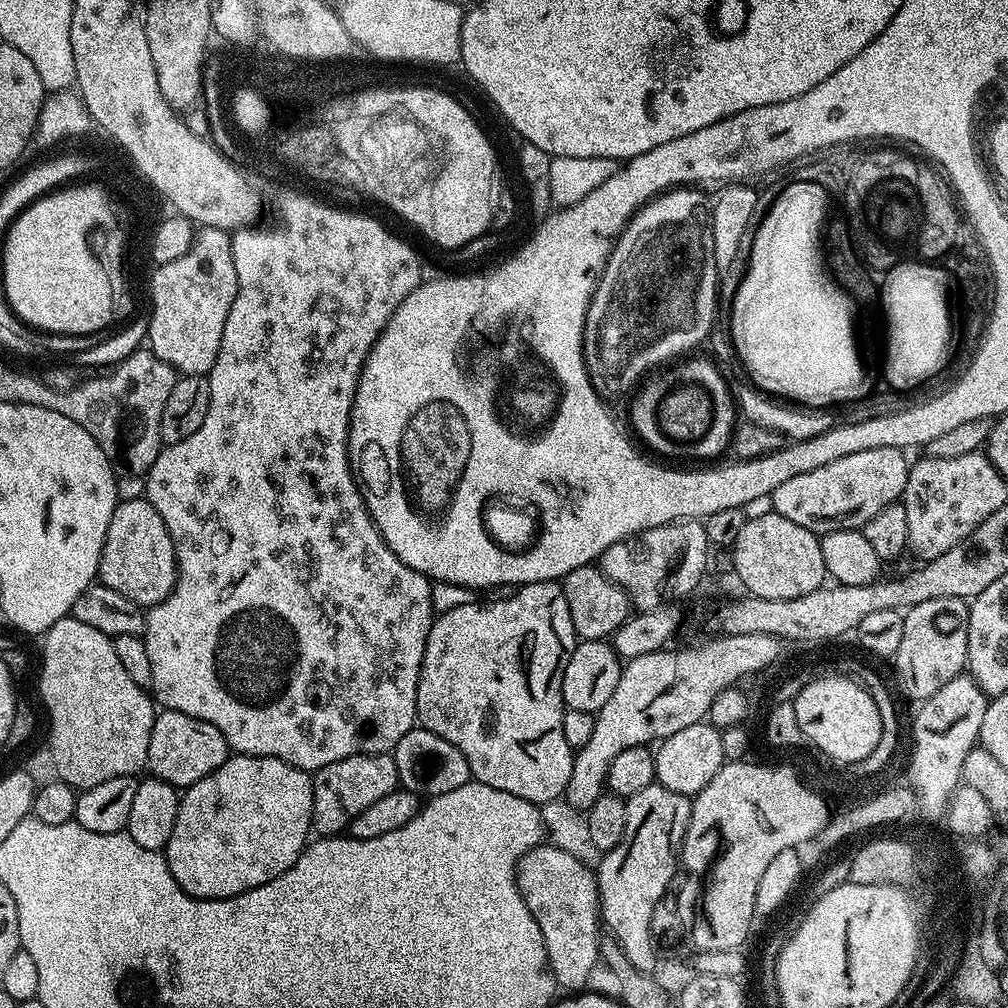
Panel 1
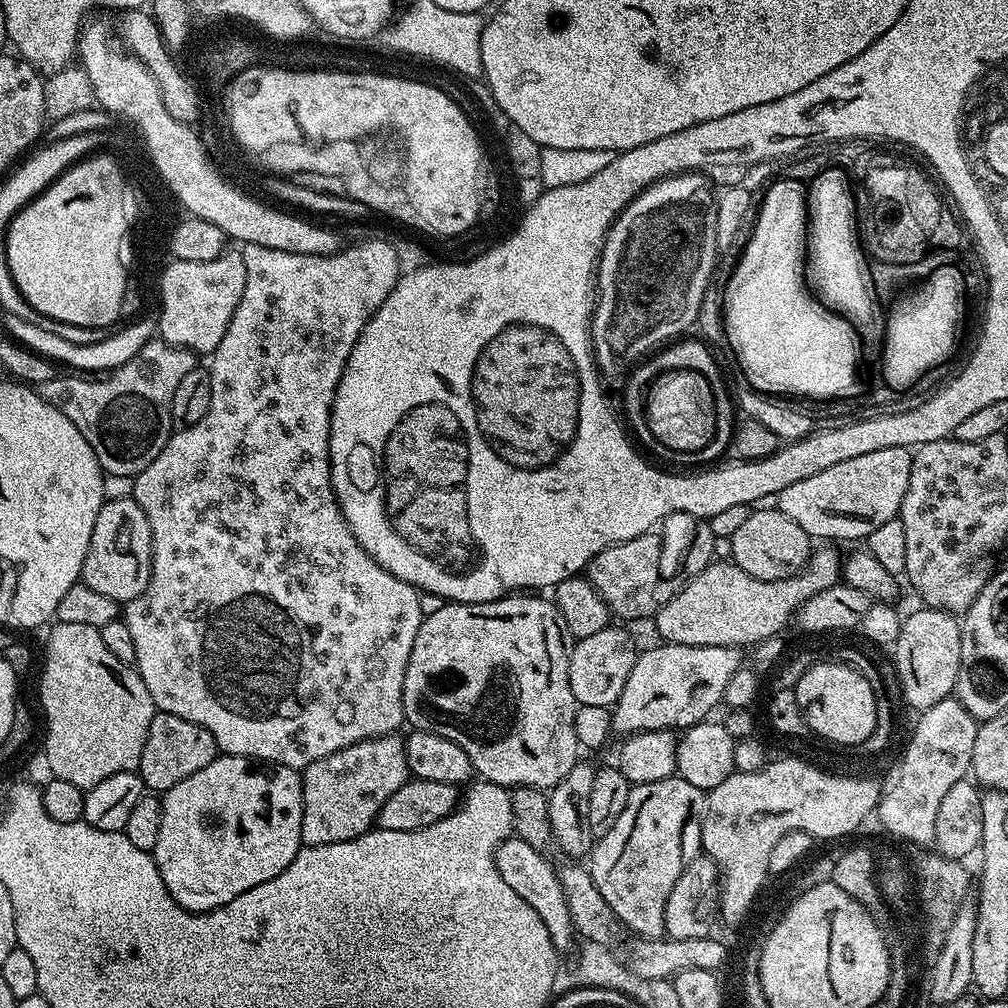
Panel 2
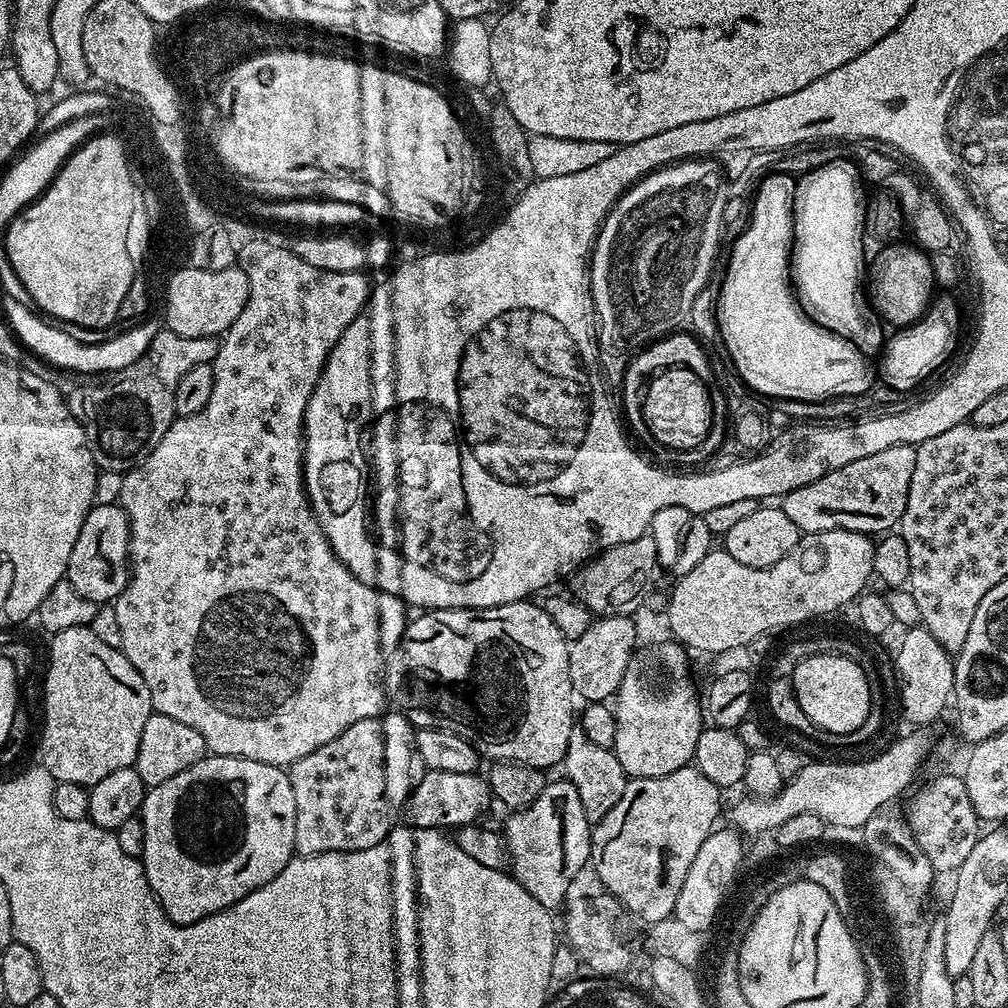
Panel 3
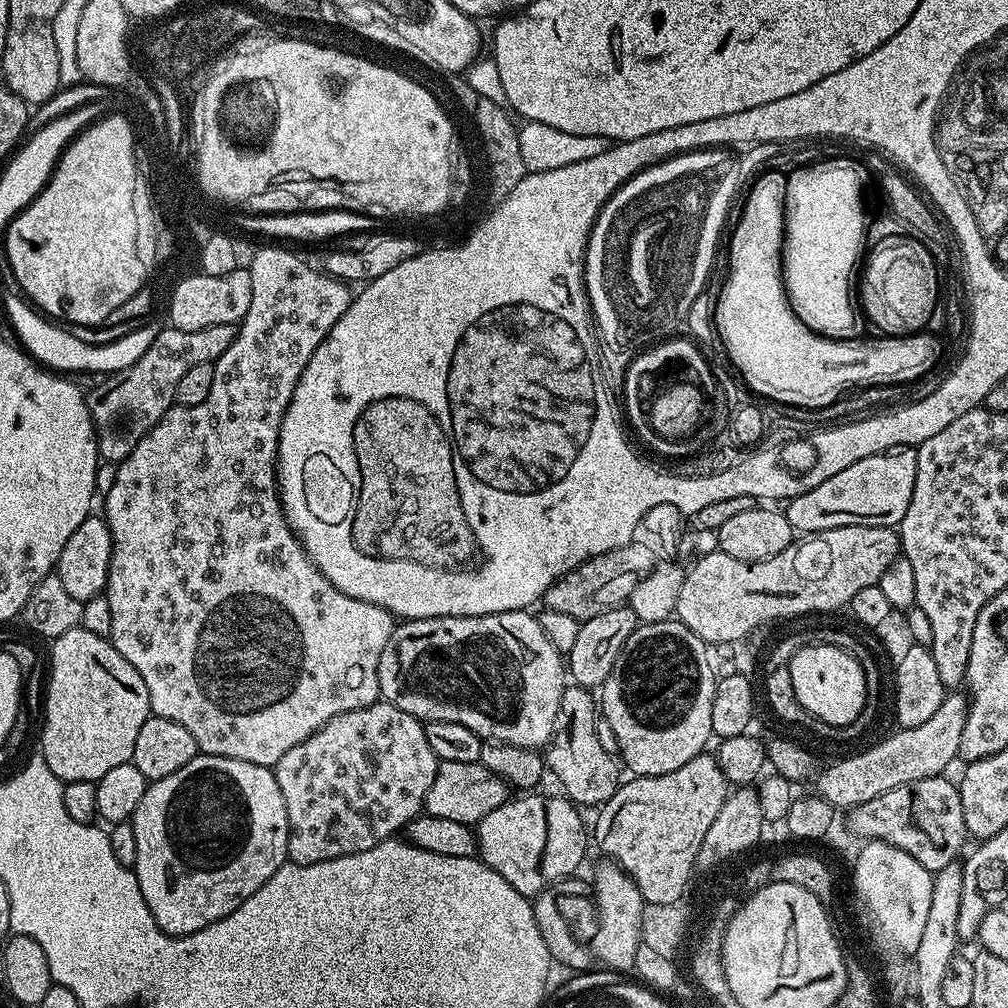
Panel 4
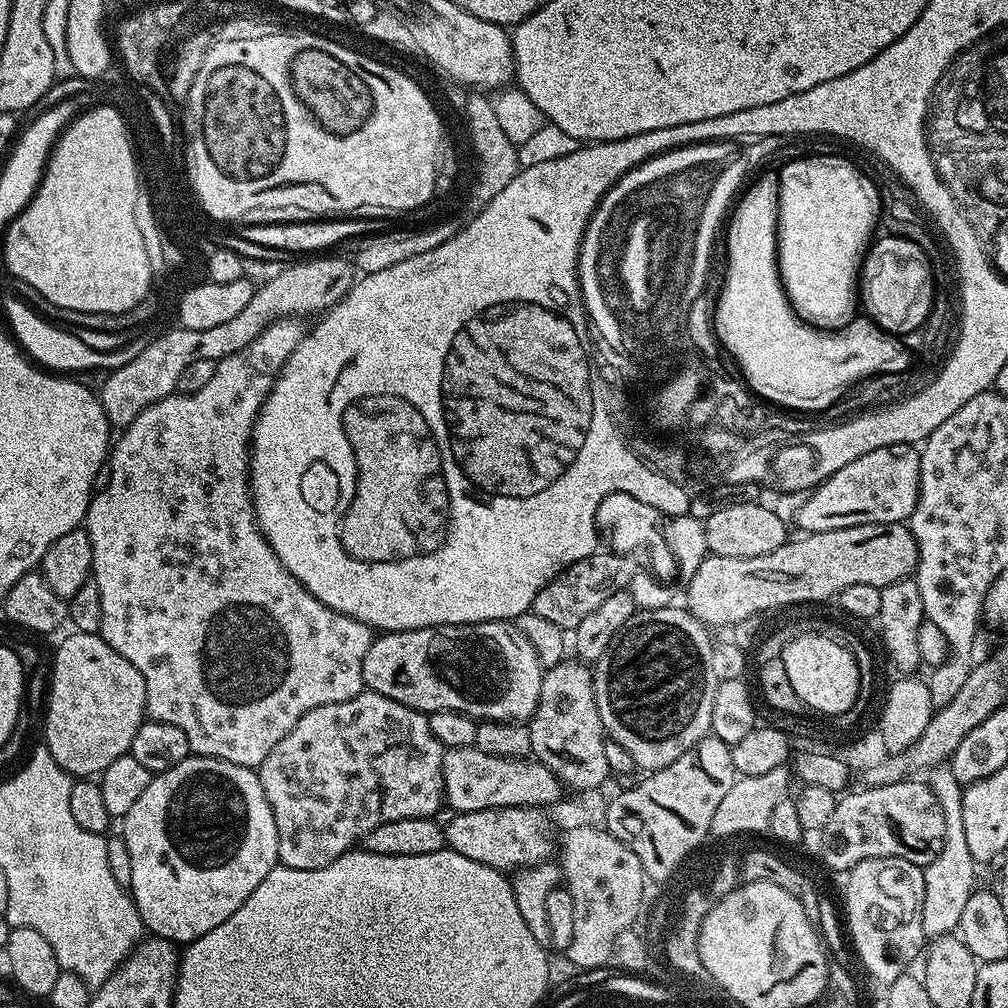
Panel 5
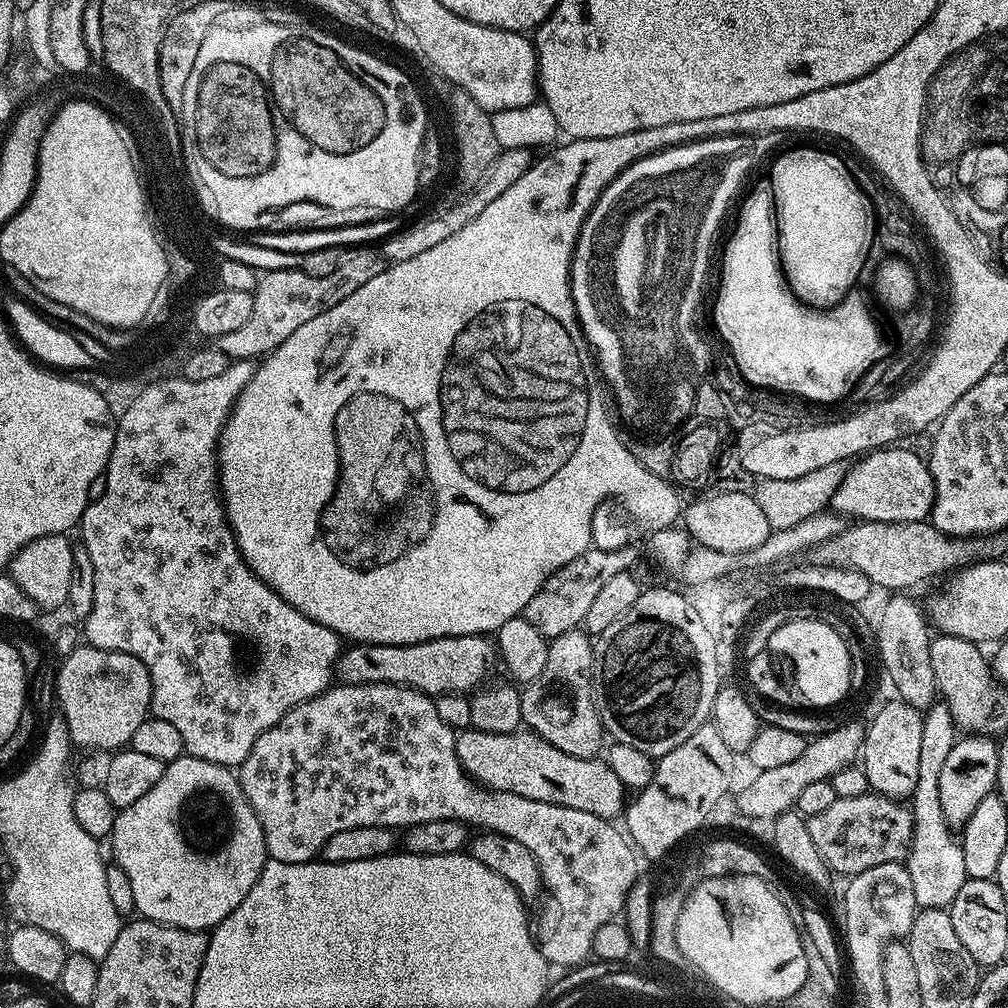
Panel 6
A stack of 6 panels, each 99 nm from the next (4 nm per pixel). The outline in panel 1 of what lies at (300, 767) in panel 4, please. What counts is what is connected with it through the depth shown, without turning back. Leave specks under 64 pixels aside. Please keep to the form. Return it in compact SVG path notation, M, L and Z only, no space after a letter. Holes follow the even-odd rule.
M392 754L379 756L351 756L338 762L330 762L330 766L322 766L312 776L314 790L314 810L312 811L313 829L321 837L339 837L340 832L347 829L366 810L366 806L378 802L385 794L395 792L398 787L398 770L396 757Z

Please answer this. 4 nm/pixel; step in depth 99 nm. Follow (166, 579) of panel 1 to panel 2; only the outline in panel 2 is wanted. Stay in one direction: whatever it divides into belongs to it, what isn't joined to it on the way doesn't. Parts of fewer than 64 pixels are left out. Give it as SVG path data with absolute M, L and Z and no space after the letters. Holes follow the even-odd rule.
M131 496L105 500L98 510L98 522L94 522L94 534L90 534L90 546L86 550L86 562L82 562L80 580L90 590L106 594L106 598L123 606L138 598L150 582L152 573L152 535L150 522Z

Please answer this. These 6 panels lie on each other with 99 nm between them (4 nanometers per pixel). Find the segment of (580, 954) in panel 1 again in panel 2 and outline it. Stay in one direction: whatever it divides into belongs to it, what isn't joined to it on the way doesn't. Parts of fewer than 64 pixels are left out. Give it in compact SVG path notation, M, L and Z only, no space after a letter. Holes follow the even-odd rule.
M513 834L496 847L496 865L498 874L502 874L502 882L506 882L506 886L510 886L510 890L514 890L514 894L522 898L522 902L534 906L534 914L538 914L546 930L550 930L550 942L554 947L558 950L570 947L572 938L574 939L570 909L562 883L559 882L549 858Z

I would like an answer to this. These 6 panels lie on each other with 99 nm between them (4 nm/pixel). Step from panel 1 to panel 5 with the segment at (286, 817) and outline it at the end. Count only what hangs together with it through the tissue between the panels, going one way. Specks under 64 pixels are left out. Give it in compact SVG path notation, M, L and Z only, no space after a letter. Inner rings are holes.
M189 754L182 762L178 762L178 766L153 775L150 786L142 790L138 802L134 802L134 806L130 806L128 813L123 816L122 824L122 835L126 848L130 850L130 895L136 903L138 914L151 935L171 940L177 946L187 946L202 938L202 934L210 934L214 926L222 926L222 922L226 922L226 918L230 918L230 914L234 914L234 910L238 910L238 906L242 906L242 902L246 902L246 898L258 890L258 882L262 882L262 878L266 878L266 874L270 874L270 870L274 870L278 863L278 826L274 826L274 810L270 810L270 802L266 802L259 775L246 766L234 766L234 762Z

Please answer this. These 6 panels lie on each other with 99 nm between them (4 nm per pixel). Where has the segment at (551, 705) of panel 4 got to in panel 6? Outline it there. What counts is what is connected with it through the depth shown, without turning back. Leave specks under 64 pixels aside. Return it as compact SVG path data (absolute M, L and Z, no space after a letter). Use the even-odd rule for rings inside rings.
M487 635L447 636L417 644L353 643L341 651L335 675L340 684L401 684L435 698L447 692L475 693L497 660L498 648Z

